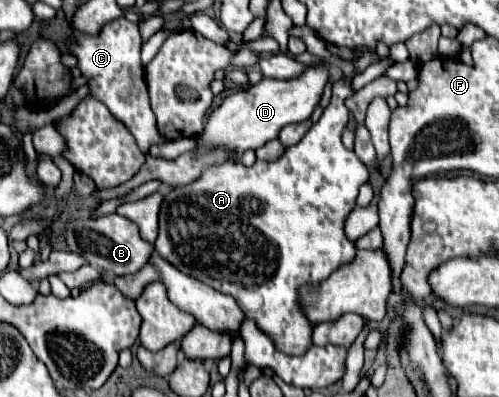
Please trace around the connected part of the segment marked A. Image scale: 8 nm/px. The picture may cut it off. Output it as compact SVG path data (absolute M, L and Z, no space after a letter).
M342 77L334 83L332 99L320 121L310 127L298 145L286 147L282 159L274 163L256 161L250 169L242 163L208 167L194 183L172 189L160 209L160 235L154 243L158 255L212 289L230 293L246 317L254 319L264 333L270 333L284 353L300 355L310 347L312 325L298 309L298 287L326 279L356 257L356 245L344 235L344 219L356 207L358 187L368 179L368 169L342 145L342 131L350 117L344 99L354 93L352 79Z

